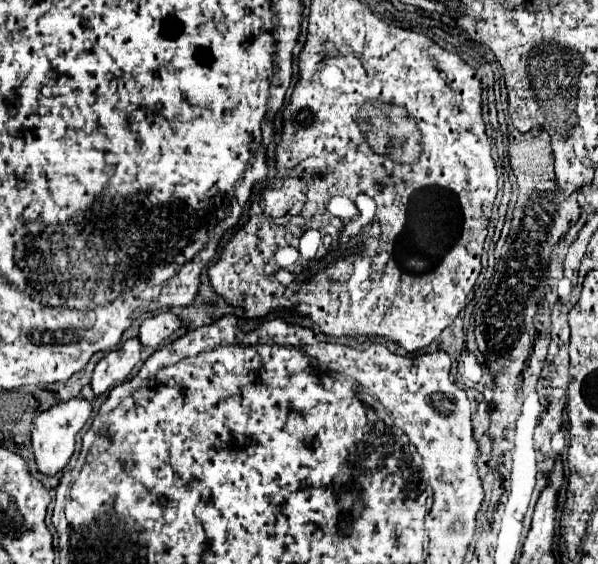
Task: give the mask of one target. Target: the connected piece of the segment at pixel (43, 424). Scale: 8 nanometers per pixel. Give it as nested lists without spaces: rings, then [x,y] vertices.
[[[73,398],[71,402],[59,402],[53,408],[45,410],[33,418],[31,448],[33,448],[33,456],[37,462],[37,470],[41,474],[55,476],[69,464],[73,450],[75,450],[75,436],[85,426],[89,416],[91,416],[91,402],[83,400],[83,398]]]

